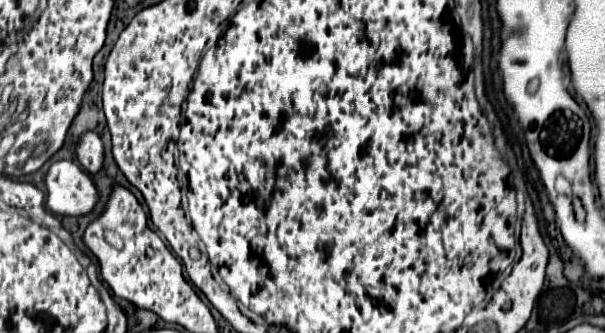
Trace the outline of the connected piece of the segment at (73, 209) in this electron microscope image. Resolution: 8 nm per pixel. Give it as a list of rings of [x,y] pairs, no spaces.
[[[56,161],[46,177],[46,207],[54,215],[84,215],[90,213],[98,191],[90,177],[74,161]]]

